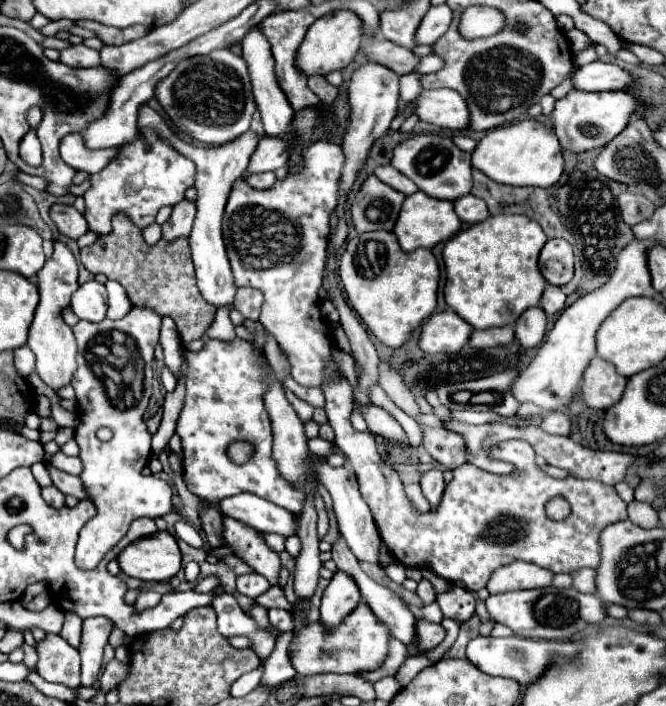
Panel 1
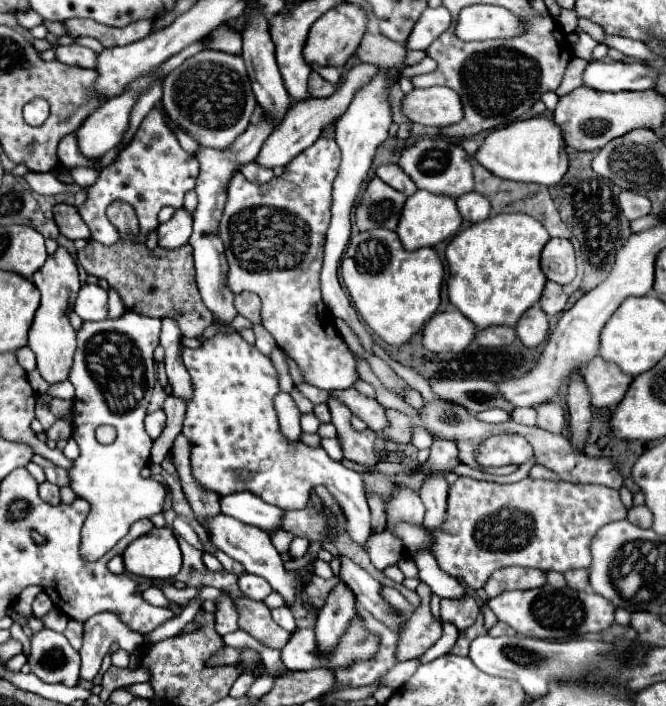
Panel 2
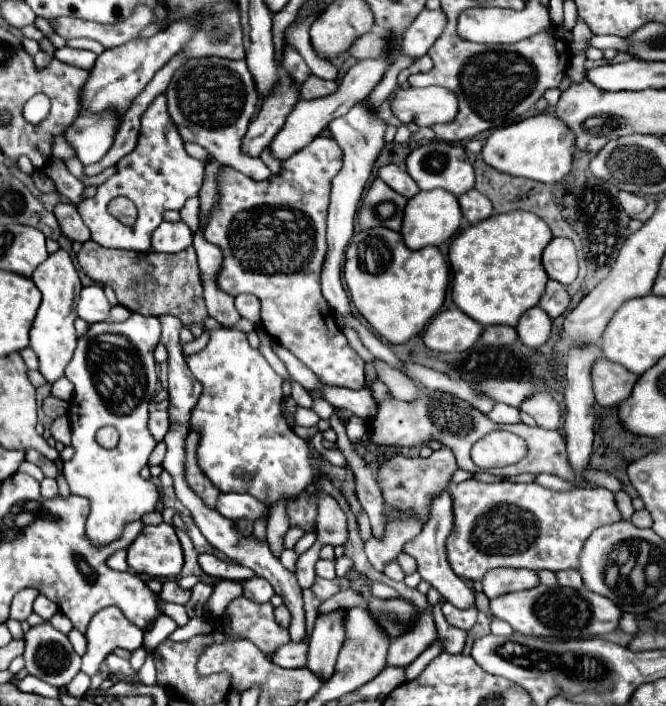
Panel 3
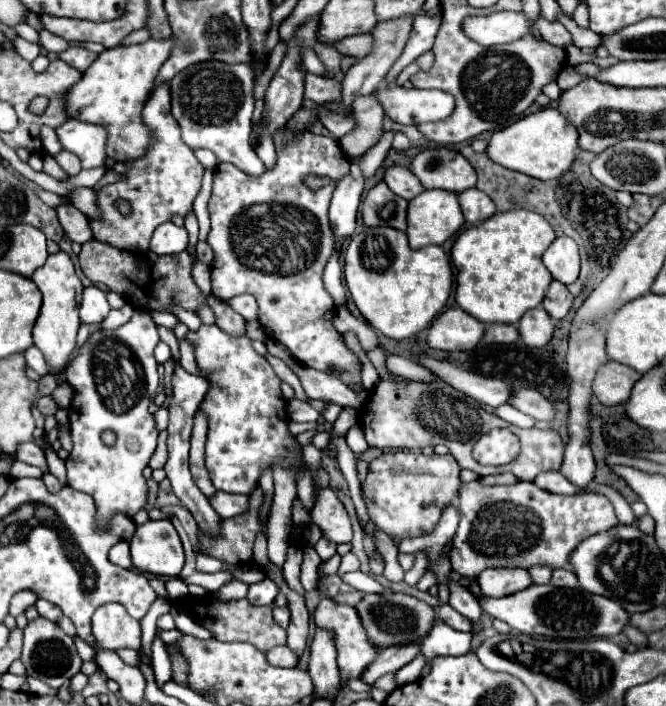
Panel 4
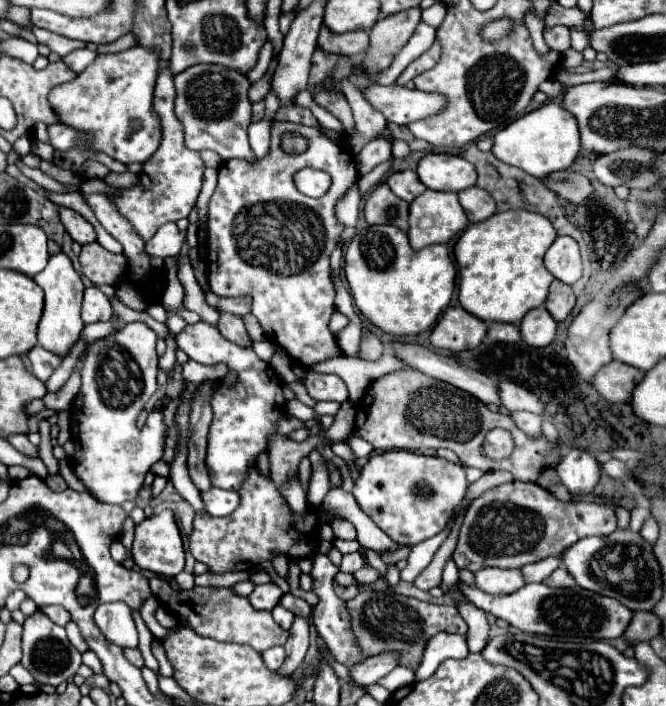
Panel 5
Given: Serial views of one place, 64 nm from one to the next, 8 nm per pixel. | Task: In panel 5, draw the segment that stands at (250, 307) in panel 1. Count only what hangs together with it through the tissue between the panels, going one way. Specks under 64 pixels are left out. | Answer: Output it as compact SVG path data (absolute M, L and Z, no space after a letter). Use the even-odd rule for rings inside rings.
M204 290L204 298L218 312L230 312L238 316L244 316L250 312L250 298L224 298L224 296L212 294L212 290Z

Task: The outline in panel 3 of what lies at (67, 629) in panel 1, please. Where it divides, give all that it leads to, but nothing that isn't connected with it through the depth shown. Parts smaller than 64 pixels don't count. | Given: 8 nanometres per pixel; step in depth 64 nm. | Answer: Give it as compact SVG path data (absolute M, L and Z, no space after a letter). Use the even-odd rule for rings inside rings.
M76 628L68 634L68 638L70 638L70 642L72 642L74 650L76 650L80 656L84 656L84 654L86 654L86 638L84 638Z

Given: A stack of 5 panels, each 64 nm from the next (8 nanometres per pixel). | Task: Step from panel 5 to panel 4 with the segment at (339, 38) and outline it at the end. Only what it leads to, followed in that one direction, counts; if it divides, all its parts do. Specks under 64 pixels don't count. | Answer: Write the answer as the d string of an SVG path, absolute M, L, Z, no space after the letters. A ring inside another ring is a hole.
M356 34L356 36L348 36L348 38L340 40L340 42L328 44L328 46L336 48L344 56L364 58L372 50L372 36L370 34Z

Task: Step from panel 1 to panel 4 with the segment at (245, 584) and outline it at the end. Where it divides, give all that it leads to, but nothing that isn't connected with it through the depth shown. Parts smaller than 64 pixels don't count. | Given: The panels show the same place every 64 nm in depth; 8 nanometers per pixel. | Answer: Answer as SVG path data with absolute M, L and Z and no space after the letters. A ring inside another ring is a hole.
M262 580L258 584L252 584L250 590L248 590L248 600L256 606L272 606L274 604L274 598L278 596L278 588L276 588L276 582L272 580Z

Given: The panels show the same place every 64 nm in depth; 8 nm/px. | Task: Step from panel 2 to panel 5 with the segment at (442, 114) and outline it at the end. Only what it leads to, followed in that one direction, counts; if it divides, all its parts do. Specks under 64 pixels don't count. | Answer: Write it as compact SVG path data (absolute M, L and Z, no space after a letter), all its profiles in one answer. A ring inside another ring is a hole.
M372 84L362 90L364 98L384 114L386 122L394 124L408 124L414 120L422 120L426 116L432 116L440 112L446 106L444 96L440 94L428 94L420 90L410 90L398 84L382 86Z

